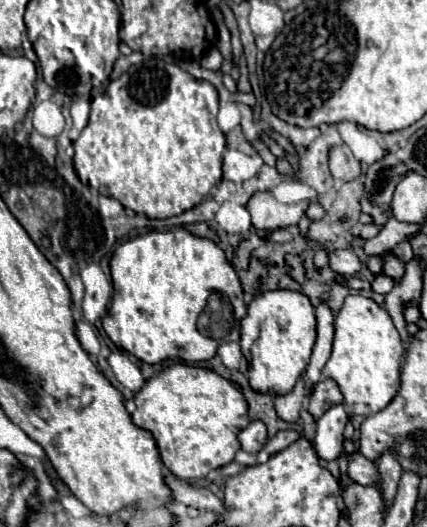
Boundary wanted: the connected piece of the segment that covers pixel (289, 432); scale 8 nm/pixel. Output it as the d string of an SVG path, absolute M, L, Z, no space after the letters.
M283 429L283 431L277 431L275 437L271 437L265 447L257 453L257 463L265 463L271 455L283 451L285 447L289 447L291 443L295 443L297 439L301 437L301 433L297 433L295 429Z

